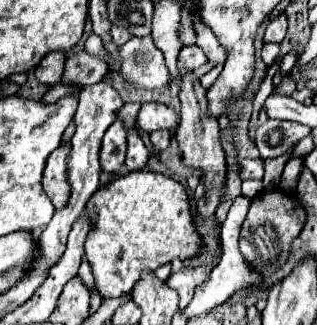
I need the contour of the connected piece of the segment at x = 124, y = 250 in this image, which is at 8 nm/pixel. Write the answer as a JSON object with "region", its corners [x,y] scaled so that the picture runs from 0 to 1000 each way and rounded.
{"region":[[[435,523],[372,542],[341,572],[309,578],[271,640],[297,683],[297,708],[271,732],[271,794],[328,917],[410,905],[454,831],[492,831],[549,794],[612,794],[637,763],[587,578],[517,535]]]}

